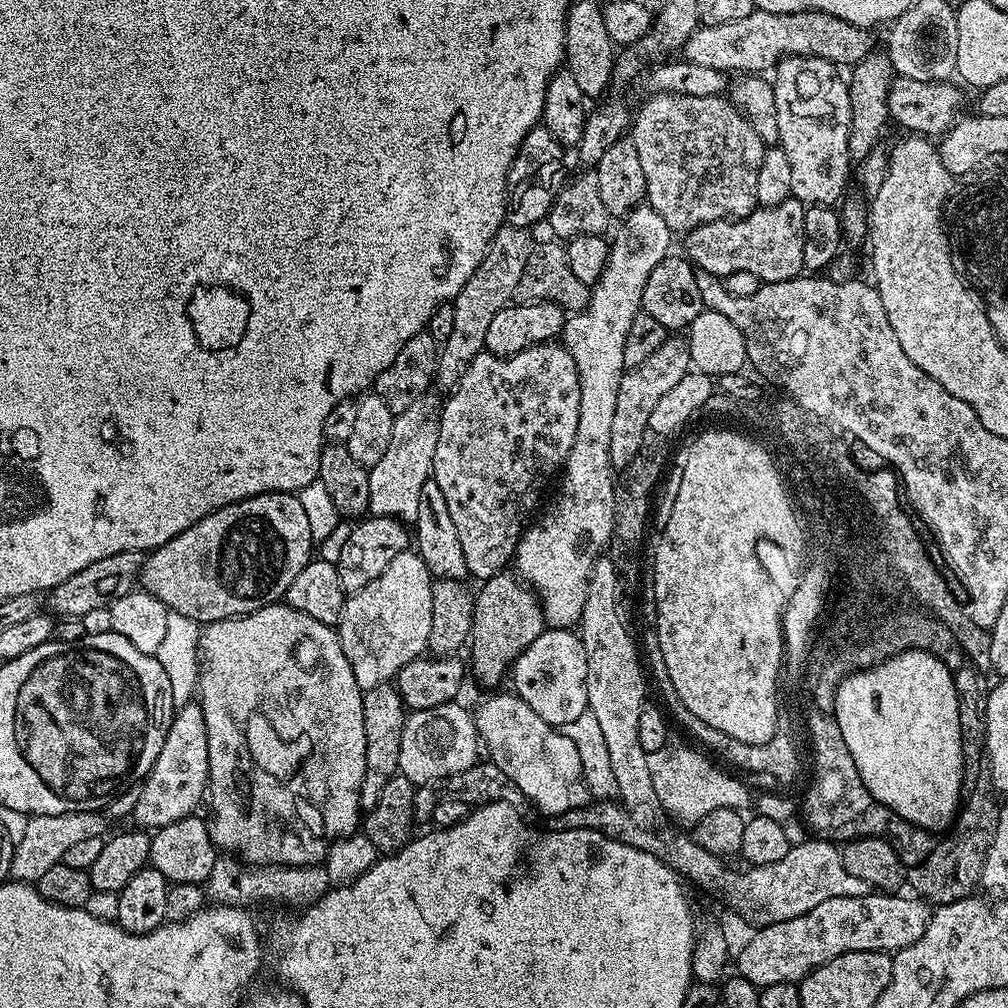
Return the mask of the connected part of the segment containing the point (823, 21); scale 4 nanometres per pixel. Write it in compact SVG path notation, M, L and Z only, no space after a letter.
M754 10L746 18L738 18L738 22L698 27L684 44L682 56L685 61L727 74L764 74L787 56L816 56L837 66L855 66L874 51L872 35L871 31L826 12L774 14Z

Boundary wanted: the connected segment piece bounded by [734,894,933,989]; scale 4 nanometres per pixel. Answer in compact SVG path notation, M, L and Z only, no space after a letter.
M869 894L866 896L847 896L846 898L830 898L826 902L818 902L814 910L802 914L798 918L790 918L782 922L765 924L755 929L756 933L744 944L740 953L735 953L735 971L754 982L757 988L774 986L774 982L790 982L796 984L804 979L809 972L818 966L833 960L844 952L887 952L897 950L918 942L928 921L931 920L933 909L925 901L901 894Z

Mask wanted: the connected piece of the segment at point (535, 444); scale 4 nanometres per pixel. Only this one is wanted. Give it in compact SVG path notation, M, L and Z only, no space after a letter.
M545 342L542 344L534 344L532 345L532 347L527 348L526 350L522 350L521 352L519 352L518 354L514 354L513 356L496 356L492 352L485 350L479 352L479 354L474 357L471 362L468 363L468 365L466 366L466 370L462 374L462 378L458 383L456 383L456 387L451 389L451 391L447 393L447 396L448 401L446 401L445 404L443 401L442 411L439 413L438 416L440 429L438 430L438 446L434 450L434 462L432 463L431 479L434 479L438 482L438 490L442 490L442 494L446 498L446 510L450 510L450 518L454 518L454 527L458 529L458 538L460 541L462 541L462 554L466 558L468 576L472 578L474 578L474 576L477 576L477 581L483 582L490 579L490 577L494 574L505 571L505 569L507 569L509 565L513 563L516 554L516 547L518 547L518 545L520 544L520 537L524 535L525 527L529 523L528 515L530 515L532 511L534 511L533 513L537 511L536 503L538 503L540 500L540 491L542 491L543 488L547 486L548 479L550 479L552 475L554 475L553 477L555 477L557 473L559 473L561 469L563 469L564 460L570 454L570 446L574 446L574 434L578 434L578 402L580 401L580 376L576 373L574 358L568 352L567 347L565 347L565 345L560 342Z

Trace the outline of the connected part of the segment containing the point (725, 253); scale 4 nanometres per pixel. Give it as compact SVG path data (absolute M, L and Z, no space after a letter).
M789 198L773 208L757 207L741 220L715 220L699 224L687 233L683 251L701 273L723 278L732 272L749 272L766 284L793 280L805 271L802 238L806 226L806 205Z

